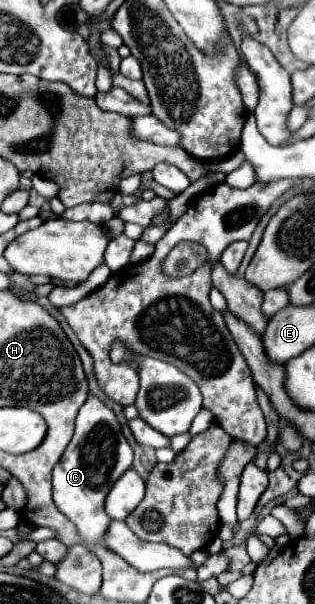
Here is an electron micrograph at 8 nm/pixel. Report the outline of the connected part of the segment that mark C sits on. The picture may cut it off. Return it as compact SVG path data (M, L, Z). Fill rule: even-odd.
M88 396L76 418L76 432L52 471L52 496L58 510L70 518L88 542L104 544L102 536L110 524L104 512L104 498L112 484L130 468L132 448L126 442L114 412L96 396Z

